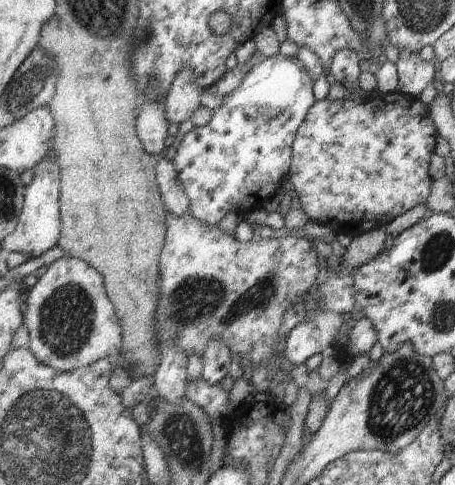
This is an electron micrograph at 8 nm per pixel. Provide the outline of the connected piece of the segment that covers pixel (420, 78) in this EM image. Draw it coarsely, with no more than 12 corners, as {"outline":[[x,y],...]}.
{"outline":[[401,48],[397,92],[416,98],[434,80],[430,62]]}

